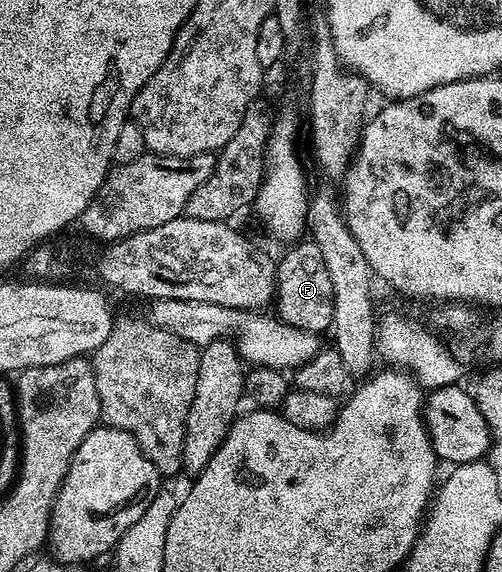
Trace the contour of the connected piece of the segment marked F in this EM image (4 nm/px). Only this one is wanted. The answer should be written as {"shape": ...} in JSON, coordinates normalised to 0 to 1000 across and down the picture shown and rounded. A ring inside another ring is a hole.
{"shape":[[[590,421],[576,432],[582,434],[566,448],[556,448],[550,463],[548,549],[564,565],[594,575],[651,580],[665,554],[665,497],[657,493],[657,476],[649,470],[641,441],[620,421]]]}

